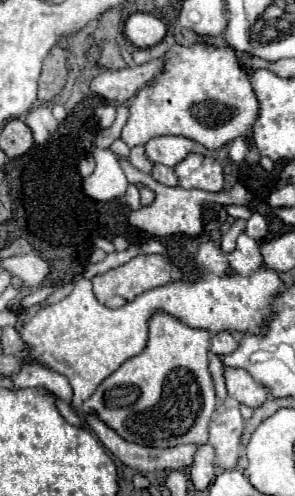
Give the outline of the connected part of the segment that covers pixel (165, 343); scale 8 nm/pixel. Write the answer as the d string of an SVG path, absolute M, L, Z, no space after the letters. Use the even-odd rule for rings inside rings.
M156 310L148 320L146 348L110 374L82 404L80 412L100 418L128 442L158 448L206 444L208 422L216 408L214 382L208 372L208 342L208 330L190 328L178 318Z

